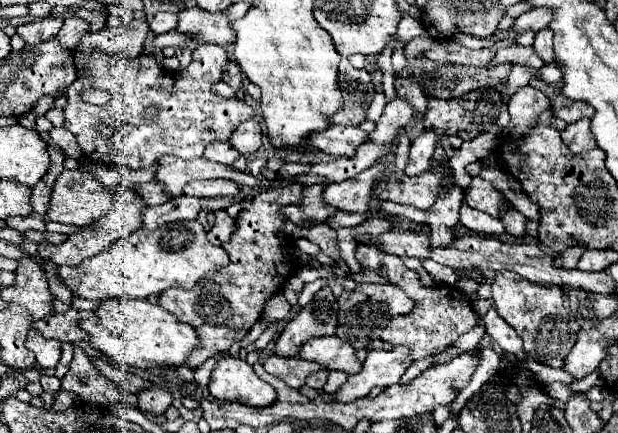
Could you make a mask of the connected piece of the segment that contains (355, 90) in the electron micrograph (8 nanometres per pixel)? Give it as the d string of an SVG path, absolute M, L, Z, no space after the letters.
M347 59L341 61L339 77L347 77L347 89L341 89L347 97L347 107L337 111L333 117L337 119L337 125L359 125L361 121L365 121L365 113L375 95L371 77L365 69L355 69Z

